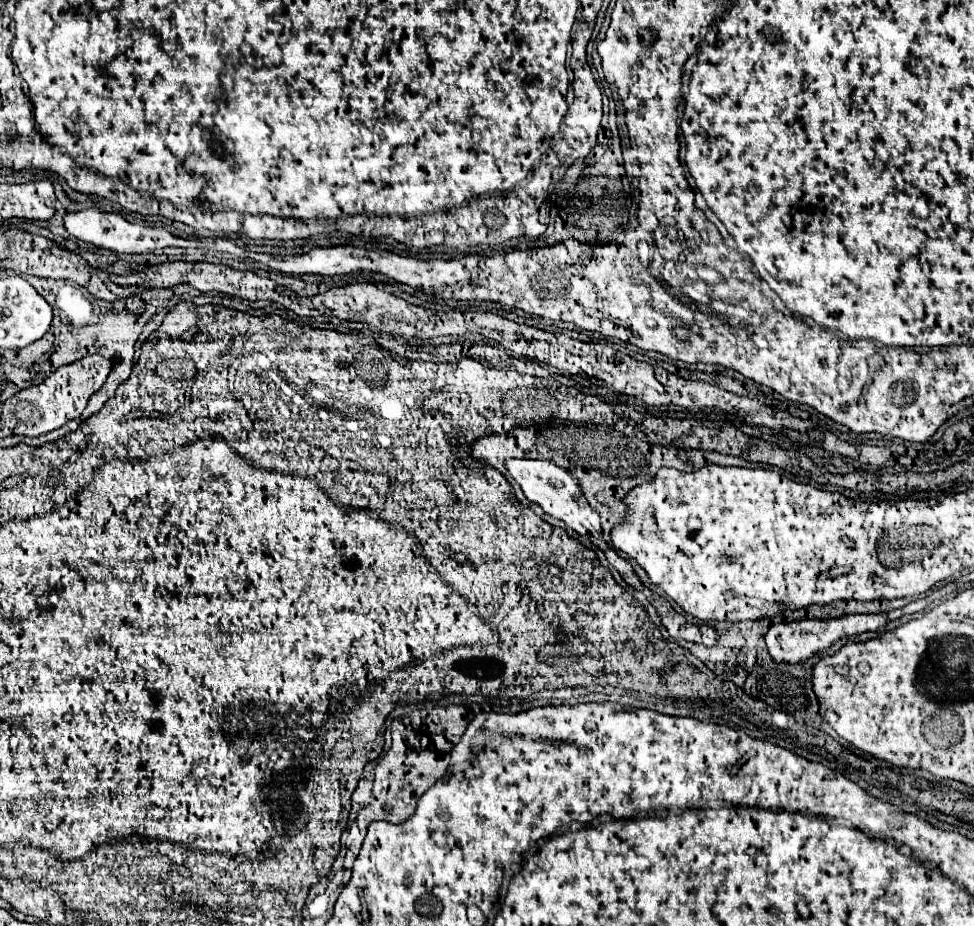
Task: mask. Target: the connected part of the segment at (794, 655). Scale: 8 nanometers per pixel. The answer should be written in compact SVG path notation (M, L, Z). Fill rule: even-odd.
M894 609L888 613L864 613L864 615L844 615L838 619L796 619L790 623L774 623L768 633L766 633L766 645L774 661L786 661L786 663L800 663L808 657L812 657L816 651L828 649L836 639L842 637L856 637L862 633L872 633L886 625L892 619L902 617L906 611L904 609Z

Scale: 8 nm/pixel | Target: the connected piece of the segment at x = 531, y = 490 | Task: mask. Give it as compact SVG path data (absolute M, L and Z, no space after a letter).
M512 459L512 461L508 461L506 467L508 467L510 475L520 483L520 487L526 493L528 501L540 505L548 515L564 521L566 527L570 527L578 535L590 539L594 545L604 547L606 551L610 551L610 547L606 543L602 543L600 515L598 515L596 509L590 507L590 503L582 495L580 481L570 471L566 471L564 467L554 465L552 461L540 461L540 459Z

